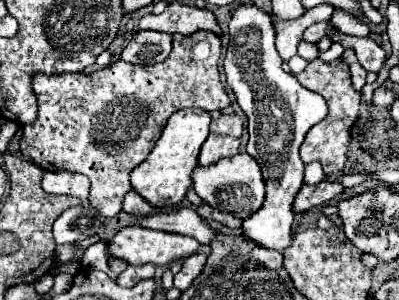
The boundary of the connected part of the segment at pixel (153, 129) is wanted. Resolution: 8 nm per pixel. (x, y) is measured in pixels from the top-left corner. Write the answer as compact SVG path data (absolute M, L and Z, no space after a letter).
M196 31L190 37L176 33L172 53L164 63L132 65L118 59L112 65L94 71L90 75L36 73L32 77L32 91L38 101L38 117L34 123L22 127L22 139L20 139L22 155L32 159L44 171L76 171L88 175L92 181L90 205L96 207L104 217L114 217L122 209L124 195L132 189L130 171L148 157L172 113L184 107L220 111L230 105L230 97L220 81L218 71L220 51L222 51L220 37L212 31Z

